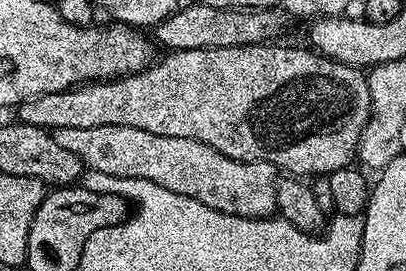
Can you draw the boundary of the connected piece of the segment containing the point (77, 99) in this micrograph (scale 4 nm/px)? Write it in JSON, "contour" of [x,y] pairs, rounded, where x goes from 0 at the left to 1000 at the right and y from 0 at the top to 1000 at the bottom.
{"contour":[[[685,159],[419,188],[406,199],[409,214],[401,225],[397,218],[382,221],[362,255],[347,255],[342,269],[318,269],[310,284],[283,284],[276,299],[236,299],[177,328],[160,328],[145,343],[111,343],[96,358],[76,358],[57,387],[42,391],[42,443],[57,461],[99,469],[116,483],[131,483],[148,469],[276,469],[278,461],[345,469],[345,483],[374,483],[374,498],[424,498],[433,513],[483,513],[493,528],[542,557],[542,572],[552,572],[562,587],[658,594],[697,642],[722,646],[736,661],[751,657],[756,649],[751,638],[764,638],[761,646],[818,642],[855,620],[874,590],[887,498],[911,435],[916,365],[911,362],[911,306],[904,273],[877,247],[820,225],[813,210],[776,196],[759,173],[722,181],[714,166],[675,162]]]}

